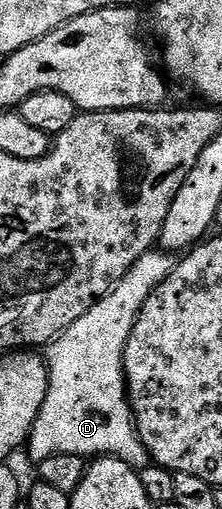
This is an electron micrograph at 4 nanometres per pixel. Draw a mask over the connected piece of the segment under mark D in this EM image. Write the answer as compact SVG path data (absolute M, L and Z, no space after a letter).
M161 249L147 251L100 302L80 317L80 321L49 344L50 384L28 440L34 461L72 453L119 459L139 473L151 466L150 450L140 441L134 427L134 412L130 410L126 394L122 362L138 314L150 294L169 277L174 264L175 260Z

